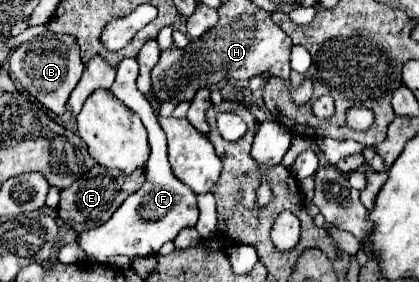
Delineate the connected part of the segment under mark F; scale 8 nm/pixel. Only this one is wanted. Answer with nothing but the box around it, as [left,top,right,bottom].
[78,59,198,263]

